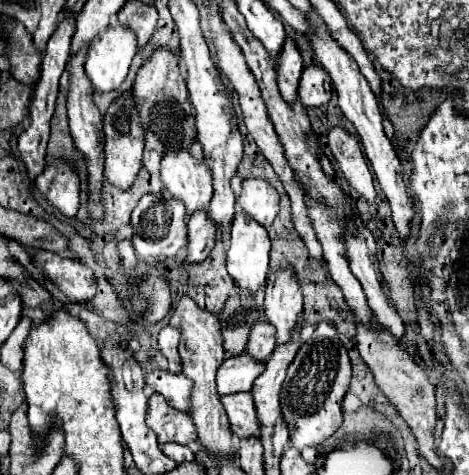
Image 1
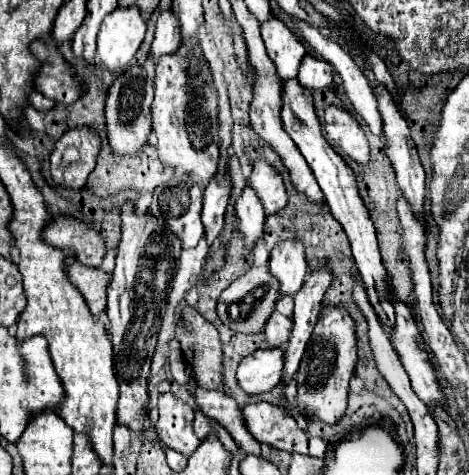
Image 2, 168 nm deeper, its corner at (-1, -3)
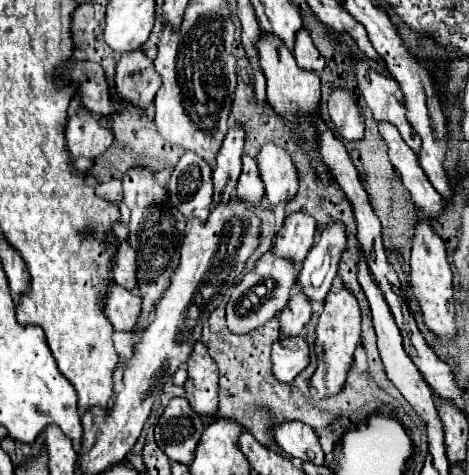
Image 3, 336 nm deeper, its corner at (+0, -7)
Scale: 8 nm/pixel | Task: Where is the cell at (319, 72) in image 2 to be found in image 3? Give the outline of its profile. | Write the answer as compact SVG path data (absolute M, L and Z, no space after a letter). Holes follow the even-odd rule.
M305 27L299 29L299 35L295 39L295 47L293 47L293 55L299 63L299 67L303 69L313 69L317 73L323 71L323 65L325 65L325 59L321 57L321 53L317 51L317 47L313 45L311 41L311 35Z

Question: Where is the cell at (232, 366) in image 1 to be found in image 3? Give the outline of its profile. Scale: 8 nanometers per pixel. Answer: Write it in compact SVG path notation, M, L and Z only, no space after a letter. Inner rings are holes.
M279 337L271 351L273 375L279 381L291 383L309 365L309 357L309 343L303 337Z

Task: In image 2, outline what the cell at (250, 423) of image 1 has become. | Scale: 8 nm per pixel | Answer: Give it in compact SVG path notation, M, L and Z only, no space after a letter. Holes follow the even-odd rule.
M252 403L242 407L244 425L258 443L288 453L308 453L308 439L298 427L296 419L272 403Z

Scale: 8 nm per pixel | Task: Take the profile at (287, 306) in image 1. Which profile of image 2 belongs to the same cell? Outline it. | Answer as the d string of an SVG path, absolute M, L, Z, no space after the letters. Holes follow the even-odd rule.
M282 241L270 253L270 273L280 283L280 297L294 297L300 291L308 265L304 259L304 247L300 241Z

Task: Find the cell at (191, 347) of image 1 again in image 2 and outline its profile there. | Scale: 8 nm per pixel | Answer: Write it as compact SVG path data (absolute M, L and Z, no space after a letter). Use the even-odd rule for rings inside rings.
M184 307L182 313L180 313L180 319L176 323L176 341L180 343L182 347L182 353L184 353L184 359L186 363L192 367L192 373L194 373L194 379L200 387L204 389L214 389L218 391L220 387L224 387L224 357L222 357L222 347L220 347L220 333L218 329L206 321L194 307Z

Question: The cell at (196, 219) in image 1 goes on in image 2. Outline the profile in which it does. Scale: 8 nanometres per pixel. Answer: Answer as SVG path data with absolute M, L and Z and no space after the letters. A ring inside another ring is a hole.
M224 173L220 181L218 181L218 177L214 177L210 181L210 185L206 187L206 191L204 191L202 223L204 223L204 233L206 233L204 237L206 237L208 245L212 245L212 241L222 231L224 211L226 211L226 203L228 203L228 193L230 193L228 173Z

